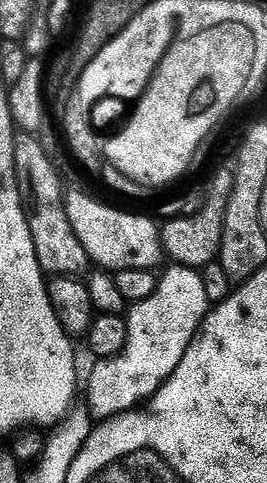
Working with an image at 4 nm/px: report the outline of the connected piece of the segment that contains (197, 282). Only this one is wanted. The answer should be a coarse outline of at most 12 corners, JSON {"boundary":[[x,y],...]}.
{"boundary":[[169,266],[127,312],[126,349],[96,359],[86,410],[152,398],[208,318],[194,267]]}

